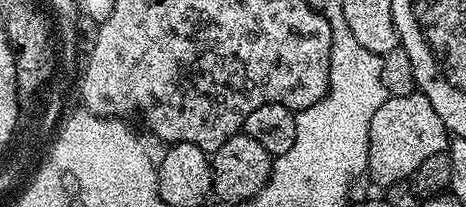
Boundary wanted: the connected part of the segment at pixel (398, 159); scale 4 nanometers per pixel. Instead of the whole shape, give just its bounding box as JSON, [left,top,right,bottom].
[367,90,449,186]

